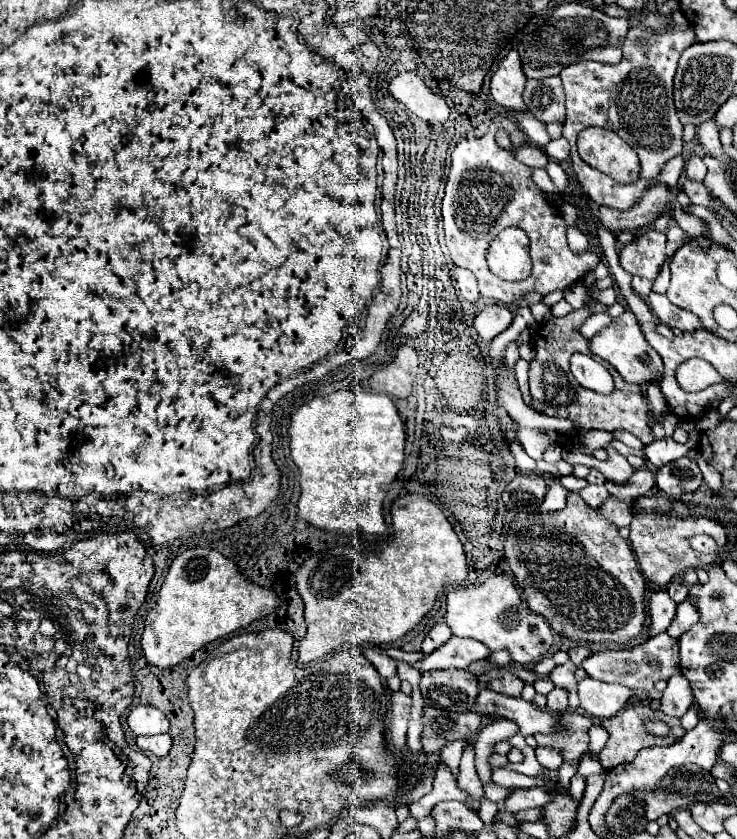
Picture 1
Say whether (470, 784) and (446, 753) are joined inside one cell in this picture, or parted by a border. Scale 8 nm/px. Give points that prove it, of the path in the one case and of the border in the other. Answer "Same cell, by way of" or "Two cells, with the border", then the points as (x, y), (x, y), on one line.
Two cells, with the border (456, 775), (459, 773), (459, 764), (464, 749), (466, 748), (466, 745), (468, 745), (469, 741)

